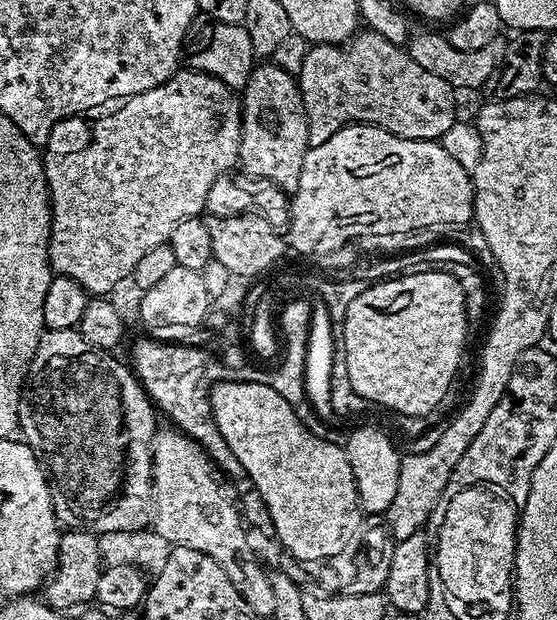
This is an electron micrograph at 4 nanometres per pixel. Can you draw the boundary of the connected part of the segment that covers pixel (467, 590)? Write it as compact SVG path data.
M478 486L473 487L472 491L466 491L463 488L457 488L454 496L448 497L449 505L445 508L445 513L441 516L441 525L437 528L437 544L435 540L435 576L441 579L440 587L443 592L457 592L457 596L461 596L461 600L489 600L489 604L493 604L493 600L497 600L497 604L501 604L501 588L505 588L505 576L515 576L515 565L517 562L517 534L519 531L519 521L513 517L513 512L509 512L509 504L505 504L505 500L501 500L501 496L497 496L497 492L485 492L485 488Z

